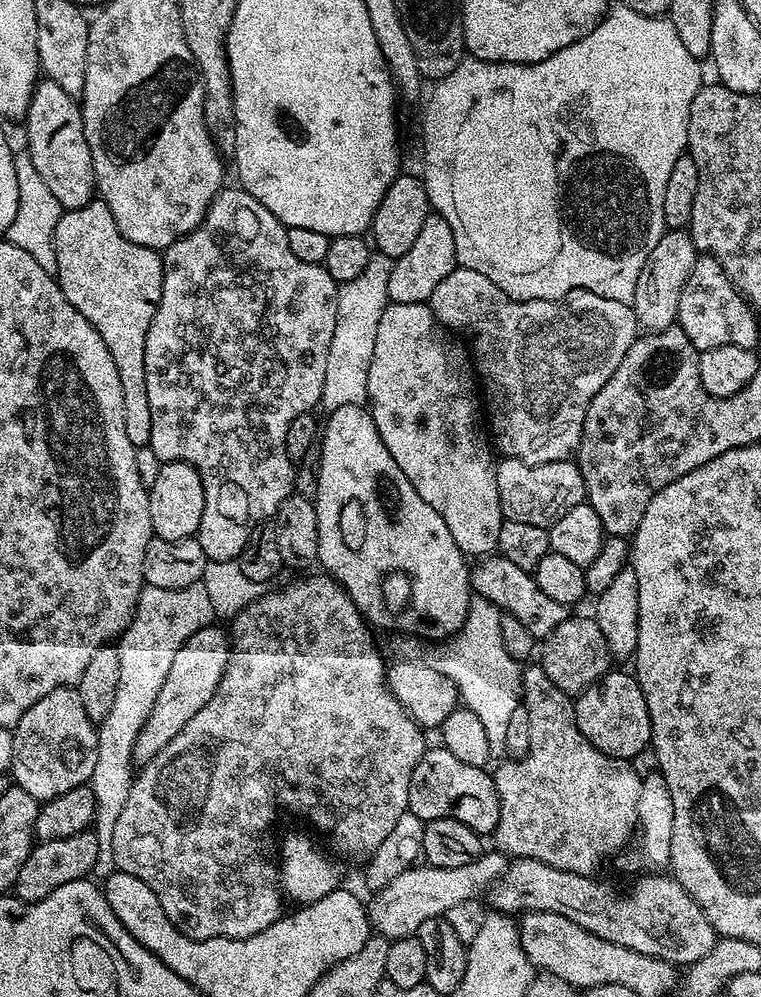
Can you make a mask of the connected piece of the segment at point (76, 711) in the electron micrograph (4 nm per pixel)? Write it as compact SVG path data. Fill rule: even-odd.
M75 687L50 690L46 698L38 698L38 702L22 714L12 729L14 754L10 776L15 787L43 802L66 794L66 790L74 790L74 786L88 784L98 762L99 737L97 725L83 709Z

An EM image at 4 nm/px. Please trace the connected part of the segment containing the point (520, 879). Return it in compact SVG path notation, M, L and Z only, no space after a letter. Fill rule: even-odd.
M521 856L513 859L509 863L508 869L489 886L486 893L486 904L489 909L505 914L523 914L525 912L562 914L562 918L570 918L570 922L582 926L582 930L586 930L590 934L598 934L598 938L606 938L606 942L626 946L626 950L634 950L638 954L653 956L677 966L687 966L698 962L698 958L706 958L706 954L710 954L710 950L714 950L718 937L712 928L712 923L698 906L698 902L694 902L694 898L690 898L688 891L671 874L644 874L641 876L644 877L633 886L629 896L615 900L592 876L574 874L570 870L558 870L546 866L546 862L538 862L529 856Z

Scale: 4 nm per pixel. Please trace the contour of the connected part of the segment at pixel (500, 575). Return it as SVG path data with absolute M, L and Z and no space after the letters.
M492 554L477 564L480 565L477 568L475 565L470 572L473 593L494 602L500 607L501 613L518 618L518 622L522 622L522 626L530 630L537 642L543 642L563 620L568 619L569 605L554 602L554 598L542 594L542 590L538 590L536 585L535 575L518 570L518 566L514 566L514 562L510 562L506 557Z

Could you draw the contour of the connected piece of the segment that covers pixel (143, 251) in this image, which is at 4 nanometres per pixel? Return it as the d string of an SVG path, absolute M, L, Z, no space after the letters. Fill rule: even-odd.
M93 198L86 206L61 211L58 226L54 226L54 254L54 279L62 294L66 294L66 302L70 302L70 306L74 306L74 310L78 310L78 314L82 314L82 318L86 318L90 326L102 334L102 342L106 342L106 350L110 350L114 366L118 366L118 378L122 382L122 422L126 425L126 434L135 448L146 448L150 442L150 397L146 394L146 330L150 330L150 322L162 298L164 261L161 253L155 248L130 242L130 238L118 230L118 222L114 222L110 206L106 206L99 198Z

